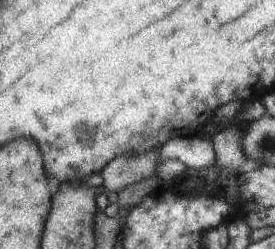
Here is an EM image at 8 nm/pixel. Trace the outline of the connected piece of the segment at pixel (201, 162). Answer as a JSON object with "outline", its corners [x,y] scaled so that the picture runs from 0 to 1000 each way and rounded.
{"outline":[[[705,538],[698,550],[640,550],[615,562],[589,594],[582,594],[578,651],[618,643],[618,635],[651,643],[680,679],[713,679],[735,687],[742,679],[771,679],[785,651],[785,610],[764,554],[724,550]]]}

